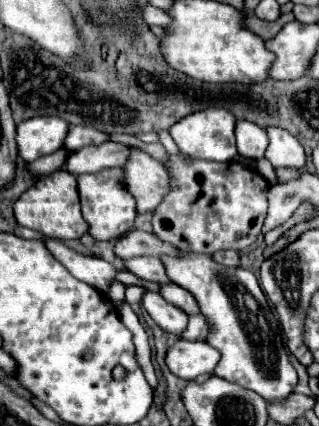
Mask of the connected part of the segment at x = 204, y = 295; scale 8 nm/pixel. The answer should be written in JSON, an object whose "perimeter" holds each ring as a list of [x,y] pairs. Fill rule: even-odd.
{"perimeter":[[[208,254],[162,258],[166,262],[166,272],[170,280],[196,296],[202,316],[206,316],[212,324],[212,336],[208,336],[208,344],[218,348],[222,354],[222,360],[216,366],[214,374],[254,390],[268,404],[288,400],[298,384],[298,374],[282,342],[280,324],[274,318],[256,276],[244,268],[226,268],[214,262]]]}

